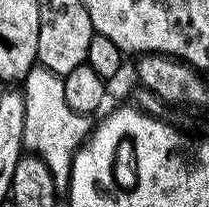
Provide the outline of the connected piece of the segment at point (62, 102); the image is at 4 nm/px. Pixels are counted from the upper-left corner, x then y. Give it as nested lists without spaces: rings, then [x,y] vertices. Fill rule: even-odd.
[[[38,65],[27,73],[23,84],[27,117],[23,121],[23,141],[25,151],[30,155],[38,155],[51,169],[51,177],[58,189],[69,186],[69,170],[77,148],[89,138],[91,130],[90,116],[75,113],[71,105],[63,97],[63,78],[53,71],[46,71]],[[90,122],[90,123],[89,123]]]

